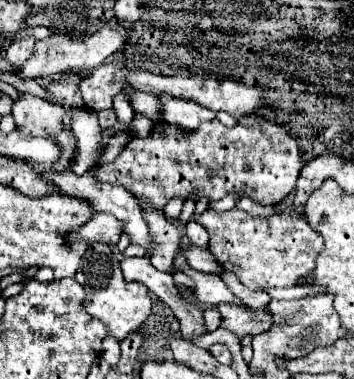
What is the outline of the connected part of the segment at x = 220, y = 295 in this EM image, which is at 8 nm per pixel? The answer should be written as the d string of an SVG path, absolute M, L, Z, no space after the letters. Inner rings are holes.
M178 250L176 258L174 258L174 268L184 272L192 282L194 282L194 296L204 302L204 304L212 304L218 306L222 302L230 302L236 306L242 306L240 298L232 294L232 290L228 288L228 284L218 276L218 274L208 274L208 272L200 272L194 270L188 260L184 258L182 250Z

